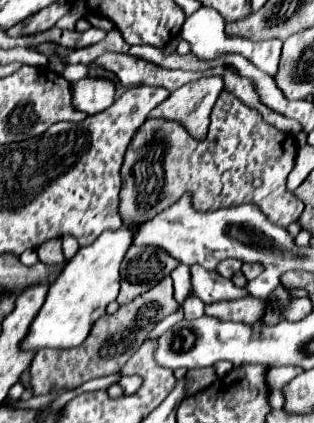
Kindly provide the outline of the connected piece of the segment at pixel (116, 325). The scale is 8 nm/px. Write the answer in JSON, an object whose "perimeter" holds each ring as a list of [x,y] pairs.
{"perimeter":[[[164,277],[162,283],[158,283],[154,289],[146,291],[144,295],[136,297],[132,303],[120,305],[116,313],[102,315],[94,323],[92,335],[88,335],[88,339],[80,347],[74,347],[68,351],[56,351],[56,349],[38,351],[30,365],[30,373],[32,373],[30,385],[34,389],[34,395],[50,393],[60,387],[78,387],[90,379],[118,373],[124,367],[124,363],[140,349],[148,333],[176,307],[178,303],[174,299],[172,279]]]}

